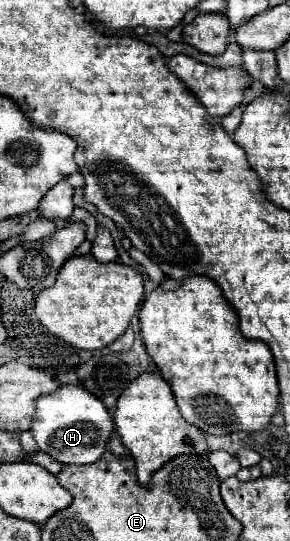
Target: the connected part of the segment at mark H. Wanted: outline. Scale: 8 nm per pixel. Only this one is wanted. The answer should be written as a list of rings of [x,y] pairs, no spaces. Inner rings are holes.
[[[63,384],[63,388],[55,390],[53,394],[41,396],[37,400],[37,410],[33,418],[33,436],[41,448],[41,452],[49,454],[61,464],[93,464],[103,456],[107,450],[111,432],[115,424],[107,410],[107,406],[97,398],[91,396],[81,386]]]

